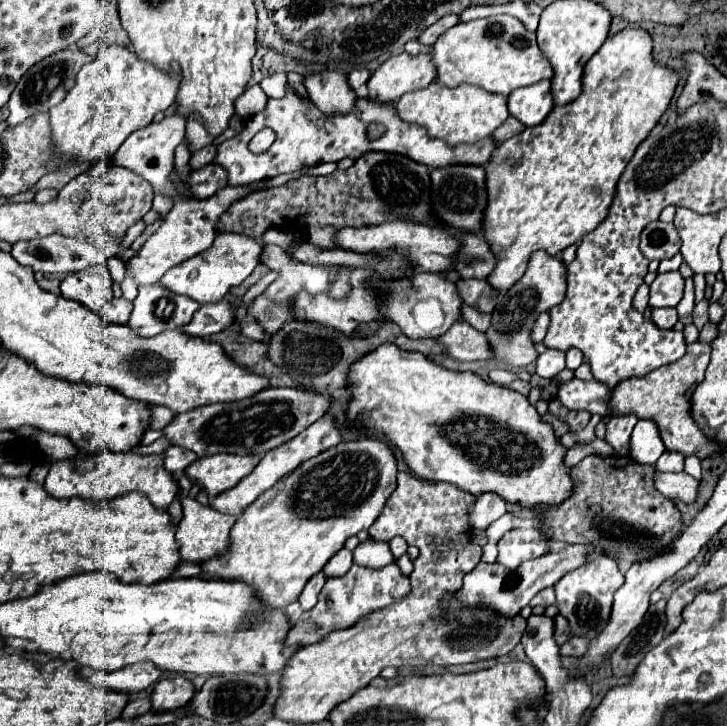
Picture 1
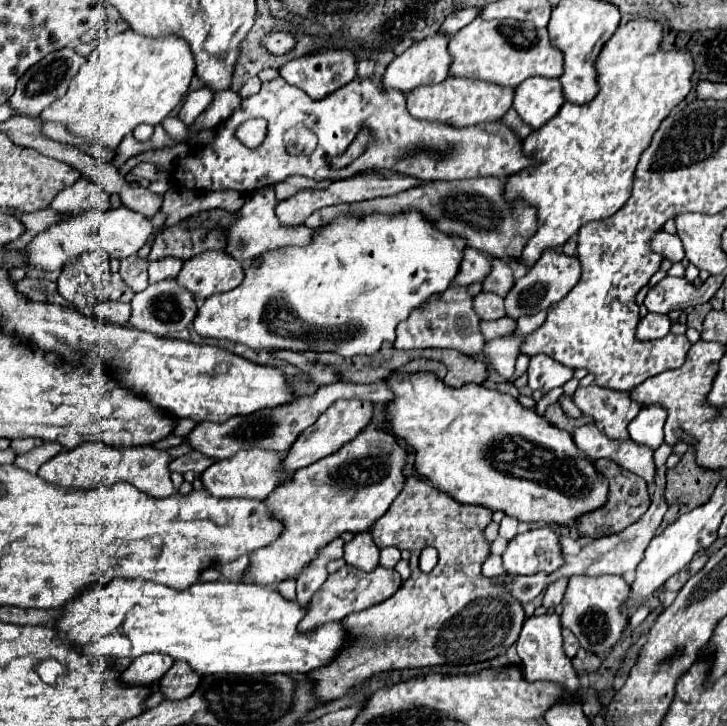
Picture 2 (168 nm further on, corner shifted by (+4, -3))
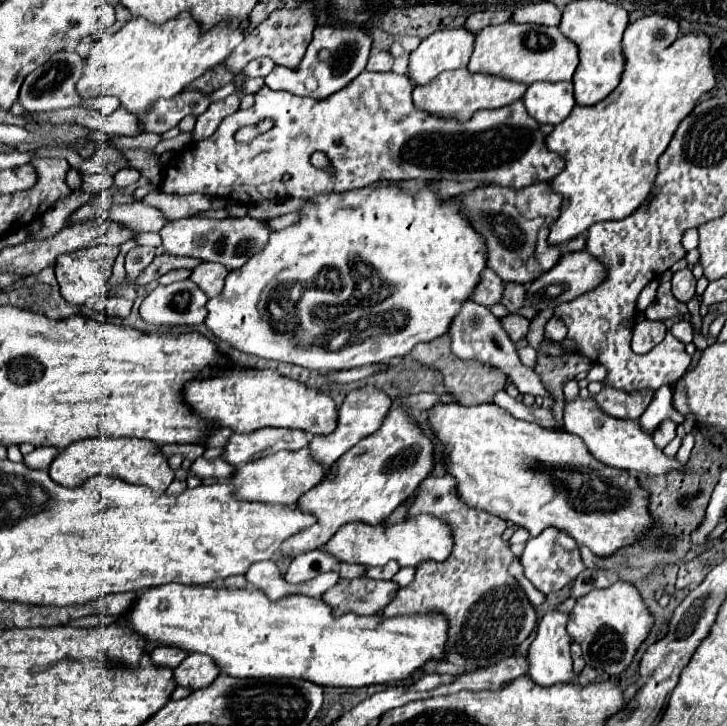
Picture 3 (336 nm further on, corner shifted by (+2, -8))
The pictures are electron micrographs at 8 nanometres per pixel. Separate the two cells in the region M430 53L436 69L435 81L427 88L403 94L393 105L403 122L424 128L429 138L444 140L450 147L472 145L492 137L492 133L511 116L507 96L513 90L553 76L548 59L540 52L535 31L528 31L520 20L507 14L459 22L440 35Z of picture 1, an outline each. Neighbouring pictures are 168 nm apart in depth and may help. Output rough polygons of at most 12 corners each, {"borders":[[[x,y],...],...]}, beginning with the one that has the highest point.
{"borders":[[[507,14],[459,22],[430,53],[435,81],[507,97],[553,76]],[[470,84],[403,94],[403,122],[450,147],[492,137],[507,97]]]}

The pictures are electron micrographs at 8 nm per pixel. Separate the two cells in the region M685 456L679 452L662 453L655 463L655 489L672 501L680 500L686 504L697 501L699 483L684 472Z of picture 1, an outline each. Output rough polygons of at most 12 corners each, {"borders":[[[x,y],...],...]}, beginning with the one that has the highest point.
{"borders":[[[665,451],[655,463],[657,472],[683,472],[685,456]],[[686,472],[655,474],[672,501],[697,501],[699,483]]]}

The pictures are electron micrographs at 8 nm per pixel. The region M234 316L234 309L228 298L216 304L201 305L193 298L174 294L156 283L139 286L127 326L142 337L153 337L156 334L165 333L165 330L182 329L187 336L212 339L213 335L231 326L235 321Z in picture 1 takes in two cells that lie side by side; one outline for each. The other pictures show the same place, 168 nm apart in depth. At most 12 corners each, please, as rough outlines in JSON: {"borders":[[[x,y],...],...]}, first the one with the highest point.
{"borders":[[[158,283],[137,289],[127,326],[153,337],[189,325],[200,306]],[[228,298],[201,305],[181,327],[187,336],[212,339],[235,321]]]}

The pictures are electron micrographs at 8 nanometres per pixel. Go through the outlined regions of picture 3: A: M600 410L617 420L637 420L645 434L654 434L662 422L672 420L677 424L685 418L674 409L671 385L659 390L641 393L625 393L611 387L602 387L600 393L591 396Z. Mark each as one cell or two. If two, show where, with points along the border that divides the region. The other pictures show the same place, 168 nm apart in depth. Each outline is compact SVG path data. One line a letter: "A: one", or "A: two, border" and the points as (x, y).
A: two, border (655, 391), (648, 405), (637, 419)

